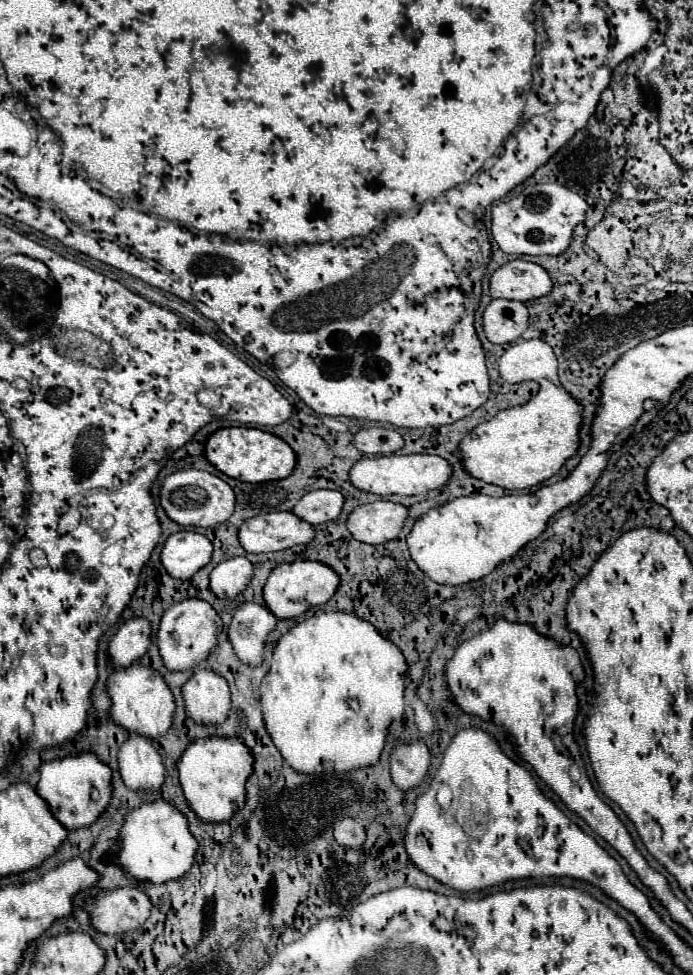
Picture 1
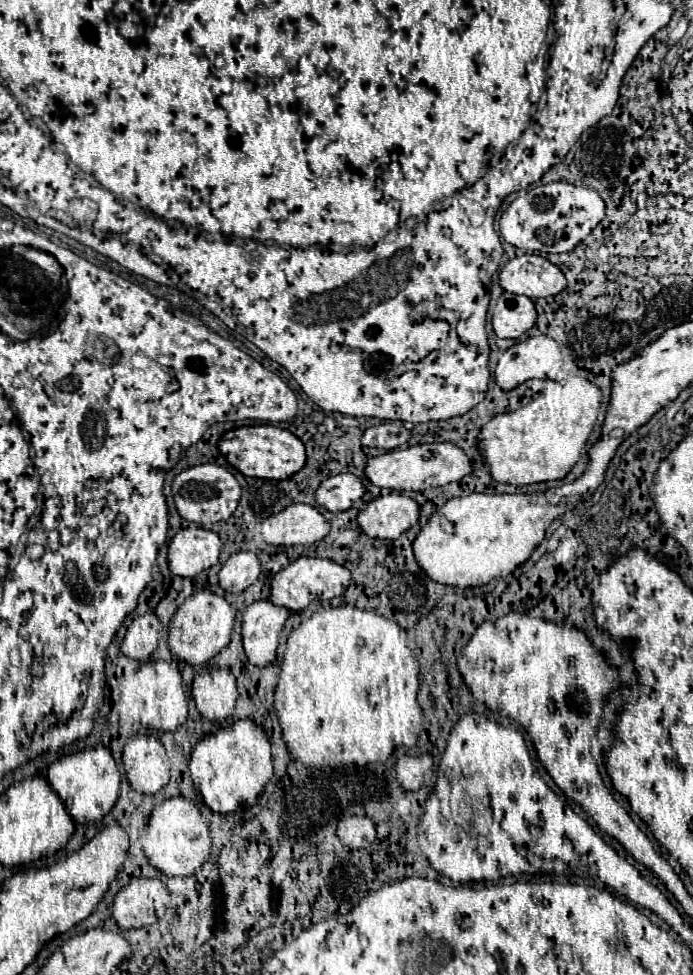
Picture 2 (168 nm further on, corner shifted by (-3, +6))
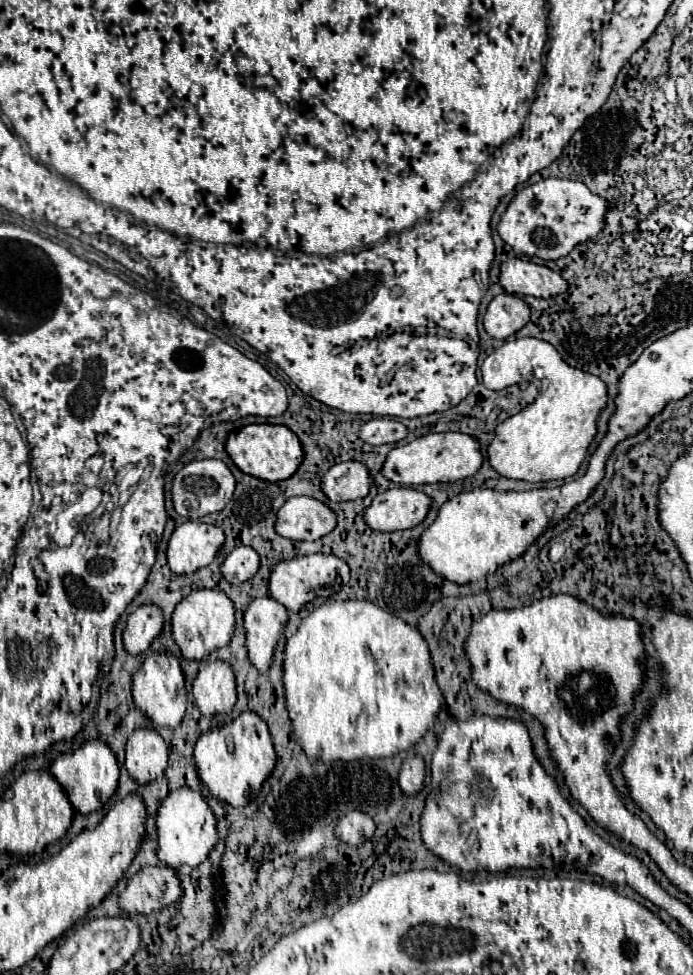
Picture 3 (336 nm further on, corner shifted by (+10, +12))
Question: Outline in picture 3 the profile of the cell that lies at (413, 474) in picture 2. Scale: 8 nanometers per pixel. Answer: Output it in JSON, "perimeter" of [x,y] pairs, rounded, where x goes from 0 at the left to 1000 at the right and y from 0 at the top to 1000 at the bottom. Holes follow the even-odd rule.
{"perimeter":[[[639,443],[639,445],[616,445],[599,449],[584,457],[567,459],[553,476],[553,488],[579,498],[659,494],[683,488],[694,480],[694,476],[697,476],[694,455],[685,447],[668,443]]]}

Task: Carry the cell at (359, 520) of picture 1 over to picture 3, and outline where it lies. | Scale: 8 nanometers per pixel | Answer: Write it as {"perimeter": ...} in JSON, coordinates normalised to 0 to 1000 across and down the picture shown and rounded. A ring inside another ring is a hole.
{"perimeter":[[[561,501],[544,507],[527,523],[527,535],[547,546],[570,546],[602,539],[613,533],[622,519],[622,511],[599,501]]]}

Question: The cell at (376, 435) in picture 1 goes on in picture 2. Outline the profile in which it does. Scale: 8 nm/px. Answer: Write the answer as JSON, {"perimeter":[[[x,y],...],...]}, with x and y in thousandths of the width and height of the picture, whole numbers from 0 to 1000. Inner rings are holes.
{"perimeter":[[[551,433],[545,437],[537,437],[525,443],[522,455],[551,462],[569,462],[589,453],[592,443],[577,433]]]}

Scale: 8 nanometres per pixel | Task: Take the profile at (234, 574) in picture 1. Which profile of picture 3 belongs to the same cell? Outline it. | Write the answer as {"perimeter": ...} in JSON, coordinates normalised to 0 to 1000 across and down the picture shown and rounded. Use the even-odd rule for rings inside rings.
{"perimeter":[[[362,560],[339,562],[319,581],[330,599],[348,599],[362,595],[374,585],[374,568]]]}

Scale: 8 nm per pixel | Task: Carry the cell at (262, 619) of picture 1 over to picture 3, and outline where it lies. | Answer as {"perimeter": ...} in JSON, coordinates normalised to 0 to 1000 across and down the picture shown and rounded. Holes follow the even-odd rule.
{"perimeter":[[[371,613],[354,626],[356,669],[374,689],[385,689],[394,679],[400,656],[414,640],[414,626],[397,613]]]}

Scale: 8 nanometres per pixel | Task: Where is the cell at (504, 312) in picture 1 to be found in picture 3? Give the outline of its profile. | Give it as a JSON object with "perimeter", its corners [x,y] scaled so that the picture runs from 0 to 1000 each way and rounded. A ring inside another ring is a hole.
{"perimeter":[[[720,302],[709,308],[697,332],[709,347],[729,349],[749,341],[763,330],[763,324],[763,314],[752,306],[737,302]]]}

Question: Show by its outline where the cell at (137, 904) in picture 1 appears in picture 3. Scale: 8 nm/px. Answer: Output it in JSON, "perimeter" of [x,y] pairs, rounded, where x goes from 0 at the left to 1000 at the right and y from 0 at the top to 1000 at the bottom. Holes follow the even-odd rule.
{"perimeter":[[[238,886],[206,888],[172,919],[172,929],[183,937],[221,937],[244,927],[255,927],[264,909],[255,894]]]}

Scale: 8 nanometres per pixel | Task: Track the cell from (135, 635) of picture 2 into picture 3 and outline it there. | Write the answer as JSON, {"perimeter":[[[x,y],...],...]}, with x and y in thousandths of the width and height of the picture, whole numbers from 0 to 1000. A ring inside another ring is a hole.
{"perimeter":[[[221,619],[201,622],[183,636],[183,644],[177,648],[177,661],[186,671],[212,669],[218,658],[232,650],[238,640],[232,624]]]}

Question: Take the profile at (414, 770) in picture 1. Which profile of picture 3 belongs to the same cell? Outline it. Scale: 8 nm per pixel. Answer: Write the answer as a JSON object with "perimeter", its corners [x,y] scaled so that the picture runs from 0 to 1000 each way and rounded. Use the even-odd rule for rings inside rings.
{"perimeter":[[[590,775],[582,782],[582,788],[576,792],[576,806],[582,814],[596,816],[610,810],[610,800],[613,800],[613,782],[608,775]]]}

